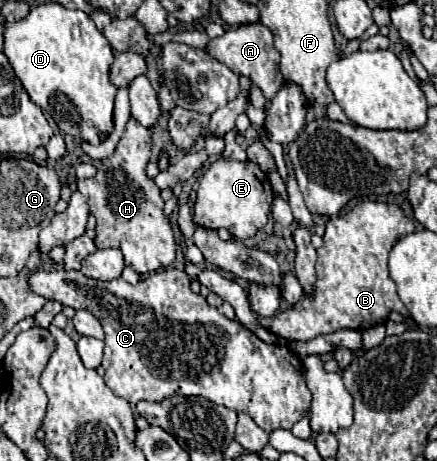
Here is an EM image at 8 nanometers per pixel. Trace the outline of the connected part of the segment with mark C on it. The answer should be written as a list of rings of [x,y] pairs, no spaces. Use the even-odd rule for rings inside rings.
[[[167,267],[147,275],[137,285],[129,285],[121,277],[101,283],[85,277],[81,271],[53,269],[31,273],[27,285],[35,295],[57,299],[73,309],[91,311],[101,321],[105,329],[105,383],[115,395],[129,403],[137,403],[141,399],[161,401],[173,395],[199,395],[215,401],[217,405],[247,413],[267,433],[275,429],[291,429],[311,407],[311,391],[305,383],[301,357],[291,347],[261,341],[243,323],[227,319],[215,307],[207,305],[201,295],[195,295],[189,289],[189,277],[185,271]],[[163,369],[169,369],[169,377],[161,375]]]

